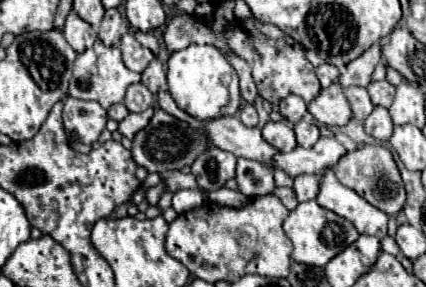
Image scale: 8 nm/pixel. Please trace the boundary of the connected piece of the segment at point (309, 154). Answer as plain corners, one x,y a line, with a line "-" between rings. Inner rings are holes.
320,138
312,148
296,146
292,152
278,152
272,158
272,170
284,170
290,178
300,174
320,174
332,168
346,154
336,138

